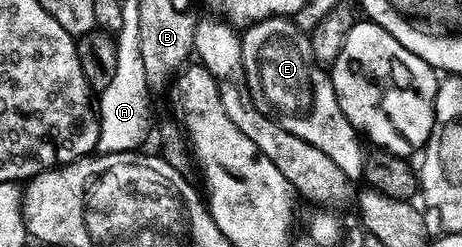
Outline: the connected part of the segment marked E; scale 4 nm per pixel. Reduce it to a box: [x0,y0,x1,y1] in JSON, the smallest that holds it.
[241,16,367,179]

